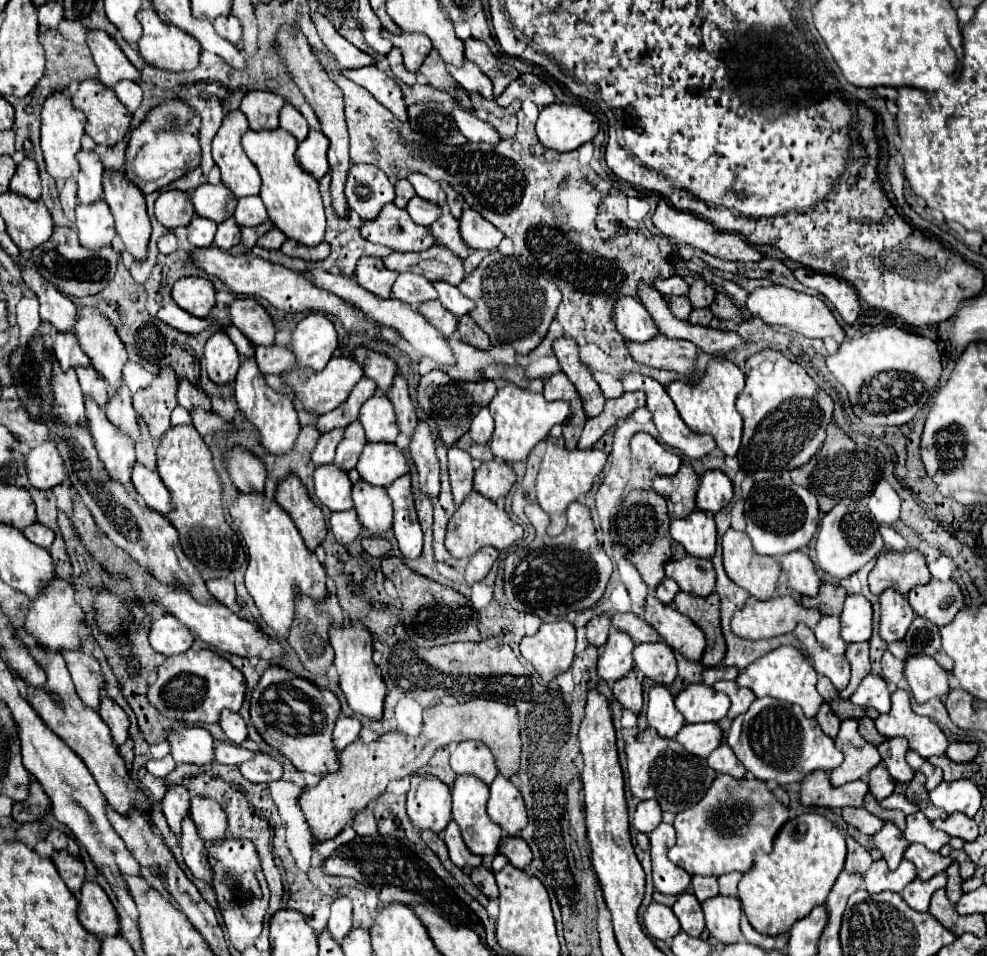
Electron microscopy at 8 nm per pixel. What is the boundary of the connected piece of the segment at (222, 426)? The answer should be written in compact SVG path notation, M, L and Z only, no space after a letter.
M195 408L195 410L191 412L191 418L193 418L195 430L197 430L201 436L205 436L205 434L209 434L209 432L215 432L215 430L231 432L231 424L223 422L223 420L221 420L217 414L213 414L213 412L205 412L205 410L201 410L201 408Z

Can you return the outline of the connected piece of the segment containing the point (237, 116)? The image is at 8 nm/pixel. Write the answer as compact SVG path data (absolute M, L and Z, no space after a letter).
M233 110L223 118L223 124L213 138L213 160L221 170L223 184L235 198L259 194L261 188L259 172L241 146L245 130L249 130L245 114L241 110Z

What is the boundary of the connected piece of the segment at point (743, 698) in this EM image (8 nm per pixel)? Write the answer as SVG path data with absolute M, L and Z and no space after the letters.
M719 680L713 688L719 690L719 692L725 692L729 696L729 700L731 700L731 708L729 708L729 714L727 714L729 720L733 720L739 714L743 714L751 706L751 702L755 700L755 694L751 690L747 690L747 688L737 686L737 682Z

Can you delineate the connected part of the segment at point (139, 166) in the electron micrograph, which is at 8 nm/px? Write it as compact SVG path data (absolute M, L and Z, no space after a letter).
M165 102L147 114L145 122L131 132L125 152L125 176L143 192L157 192L199 166L199 116L183 102Z

